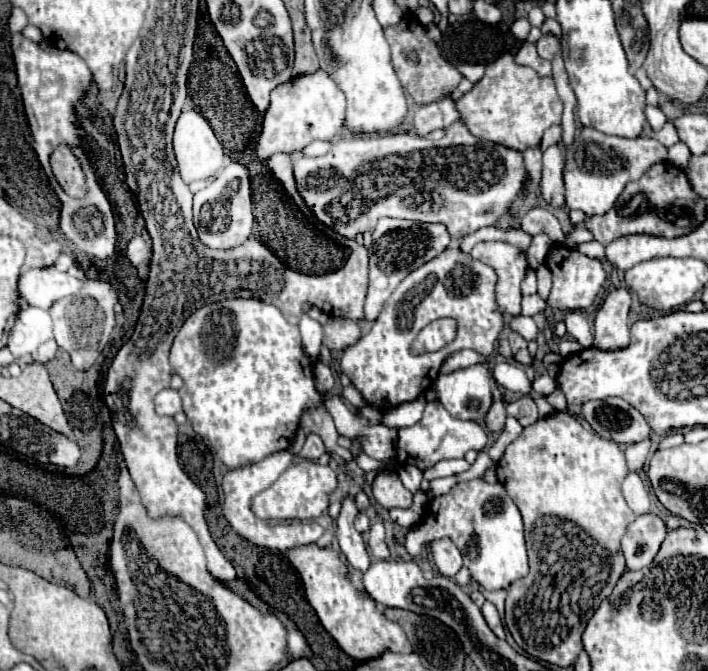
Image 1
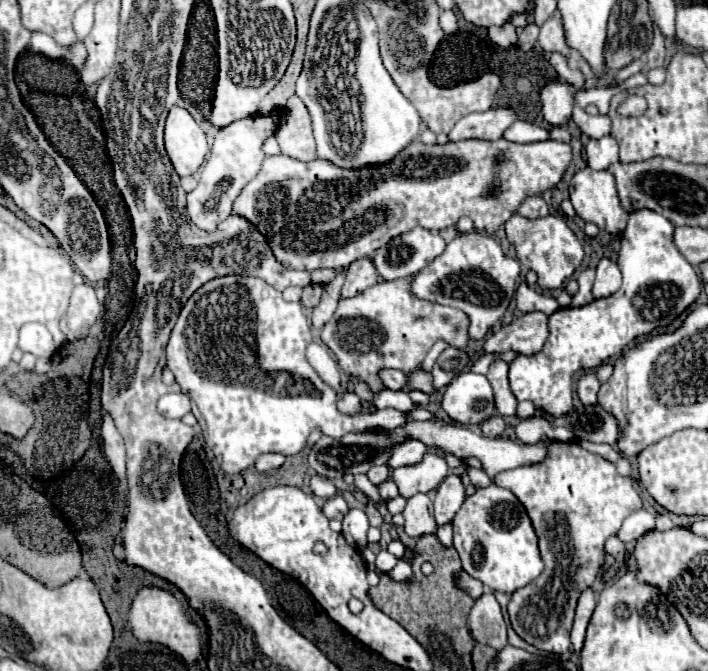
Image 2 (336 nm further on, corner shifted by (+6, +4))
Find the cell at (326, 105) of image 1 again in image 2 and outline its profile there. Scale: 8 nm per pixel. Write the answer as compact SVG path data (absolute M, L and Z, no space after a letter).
M278 108L276 112L270 112L268 116L254 114L254 116L232 122L230 126L218 130L218 134L214 138L214 144L212 144L210 160L206 162L206 166L202 170L200 184L196 186L196 190L188 192L186 210L188 210L190 220L198 228L202 228L206 232L212 232L212 230L216 230L216 226L222 220L226 220L230 216L236 196L260 172L260 164L266 158L266 154L262 150L262 144L270 136L276 134L276 128L280 128L280 120L284 120L284 108Z

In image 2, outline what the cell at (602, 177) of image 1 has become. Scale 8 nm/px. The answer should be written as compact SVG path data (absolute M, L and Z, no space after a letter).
M584 166L572 176L568 190L570 190L572 206L582 220L594 222L600 230L604 230L608 234L624 232L626 222L628 222L628 212L624 212L620 206L616 186L614 186L614 176L608 170L592 170L592 168Z

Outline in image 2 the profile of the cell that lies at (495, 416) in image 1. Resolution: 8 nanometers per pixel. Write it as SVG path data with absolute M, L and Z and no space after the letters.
M494 414L486 422L482 422L482 434L486 438L498 438L502 432L504 432L504 418L500 414Z

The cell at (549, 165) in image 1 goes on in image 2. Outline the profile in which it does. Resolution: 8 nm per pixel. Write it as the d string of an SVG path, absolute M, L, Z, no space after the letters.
M552 82L542 90L542 114L552 126L564 126L570 120L574 108L572 86L564 82Z

